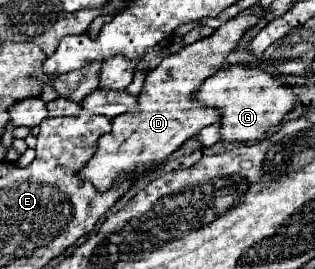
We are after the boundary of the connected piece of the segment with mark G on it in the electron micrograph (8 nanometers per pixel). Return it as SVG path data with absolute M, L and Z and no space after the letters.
M230 65L228 69L218 71L214 77L206 79L200 91L194 95L204 105L218 107L222 111L222 141L256 141L260 139L268 127L282 123L284 115L296 107L298 97L294 95L292 87L276 79L264 69L248 67L248 65Z

